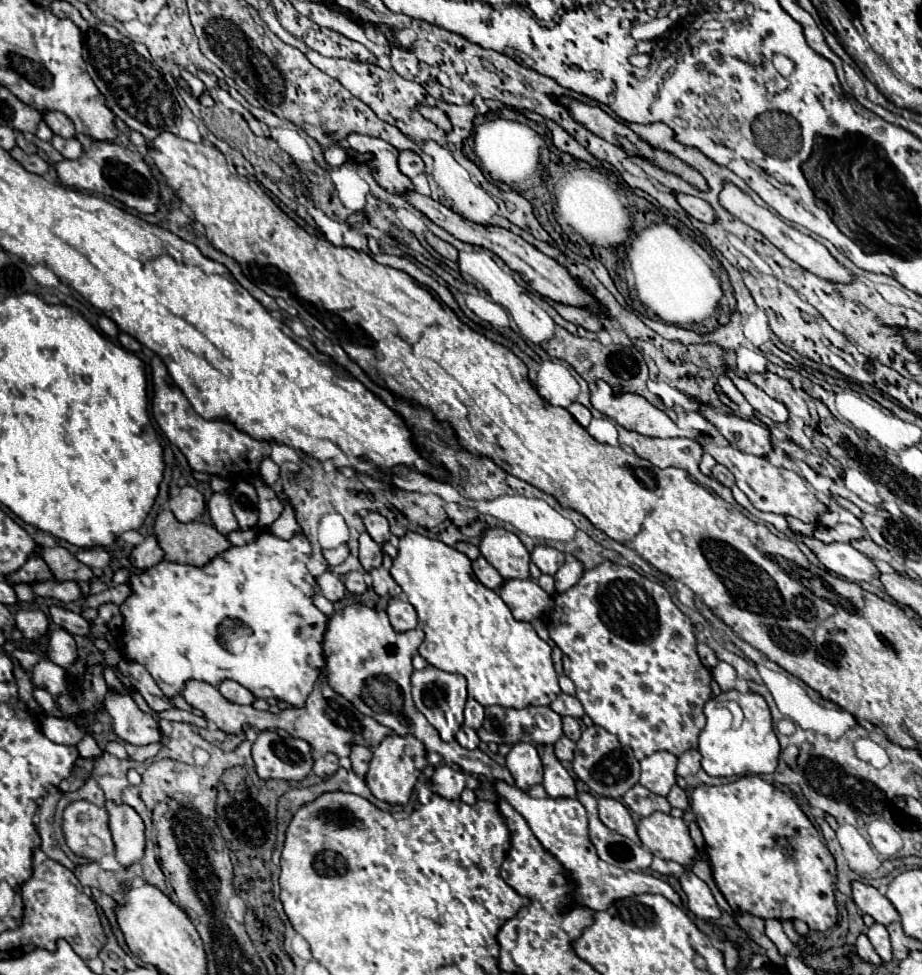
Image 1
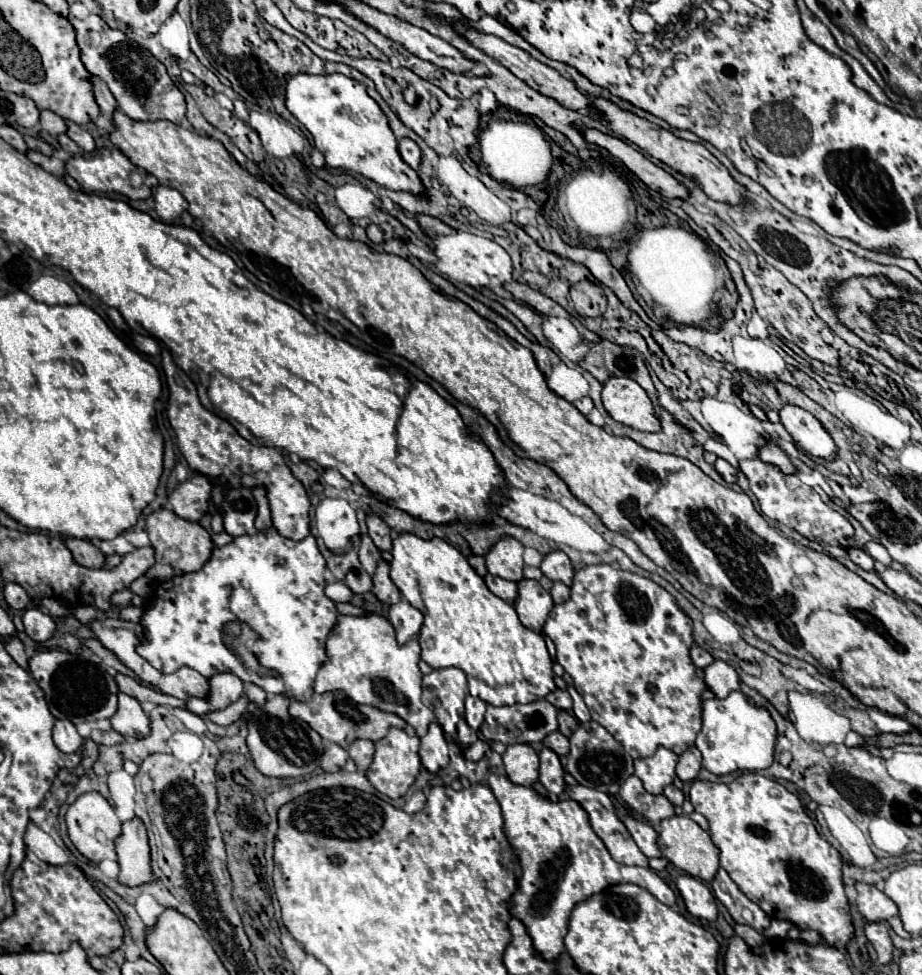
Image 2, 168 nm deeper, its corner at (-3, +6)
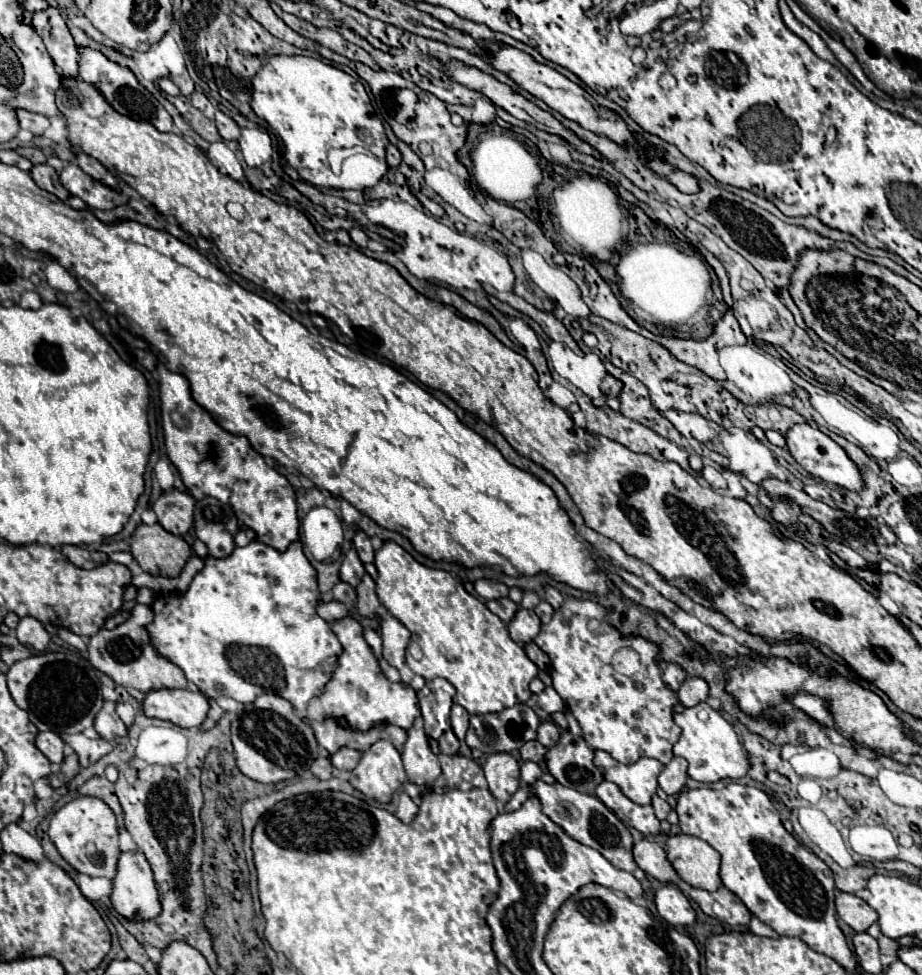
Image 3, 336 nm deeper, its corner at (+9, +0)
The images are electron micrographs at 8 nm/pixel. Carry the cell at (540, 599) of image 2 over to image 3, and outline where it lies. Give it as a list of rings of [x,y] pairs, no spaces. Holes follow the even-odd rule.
[[[518,609],[516,617],[508,623],[508,633],[512,637],[514,643],[518,645],[526,645],[532,643],[534,637],[540,633],[540,619],[538,615],[530,609]]]

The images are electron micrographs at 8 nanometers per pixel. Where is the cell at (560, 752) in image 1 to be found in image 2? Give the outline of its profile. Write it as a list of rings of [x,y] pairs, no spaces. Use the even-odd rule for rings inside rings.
[[[554,731],[554,733],[546,735],[546,739],[544,739],[542,743],[544,743],[544,747],[552,749],[552,751],[554,751],[556,755],[560,755],[560,757],[568,755],[568,751],[570,751],[570,741],[568,741],[568,737],[564,737],[560,731]]]

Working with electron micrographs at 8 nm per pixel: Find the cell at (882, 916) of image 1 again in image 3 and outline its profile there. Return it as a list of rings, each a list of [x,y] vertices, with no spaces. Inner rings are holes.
[[[842,891],[836,893],[836,913],[856,933],[866,931],[872,923],[878,921],[878,913],[864,899]]]

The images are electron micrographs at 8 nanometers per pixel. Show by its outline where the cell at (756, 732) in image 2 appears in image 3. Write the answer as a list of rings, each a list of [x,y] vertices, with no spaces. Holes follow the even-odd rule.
[[[708,703],[694,705],[682,713],[674,713],[674,723],[682,727],[682,735],[674,745],[674,755],[688,761],[688,775],[700,783],[714,783],[720,779],[740,779],[748,771],[746,751],[734,733],[734,727]]]

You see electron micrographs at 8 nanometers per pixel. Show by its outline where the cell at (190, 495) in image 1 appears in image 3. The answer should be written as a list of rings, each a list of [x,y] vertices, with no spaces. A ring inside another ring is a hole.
[[[172,489],[168,493],[162,493],[156,503],[152,505],[158,523],[172,535],[182,537],[194,523],[192,511],[194,511],[194,497],[188,493],[182,493],[178,489]]]

